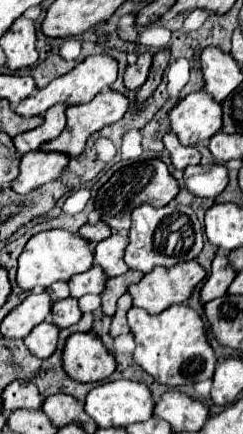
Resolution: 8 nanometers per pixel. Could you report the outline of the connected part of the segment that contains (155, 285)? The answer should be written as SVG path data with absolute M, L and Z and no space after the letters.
M184 261L174 267L154 267L128 293L136 307L150 313L162 313L170 305L190 299L194 287L206 277L206 271L196 261Z

